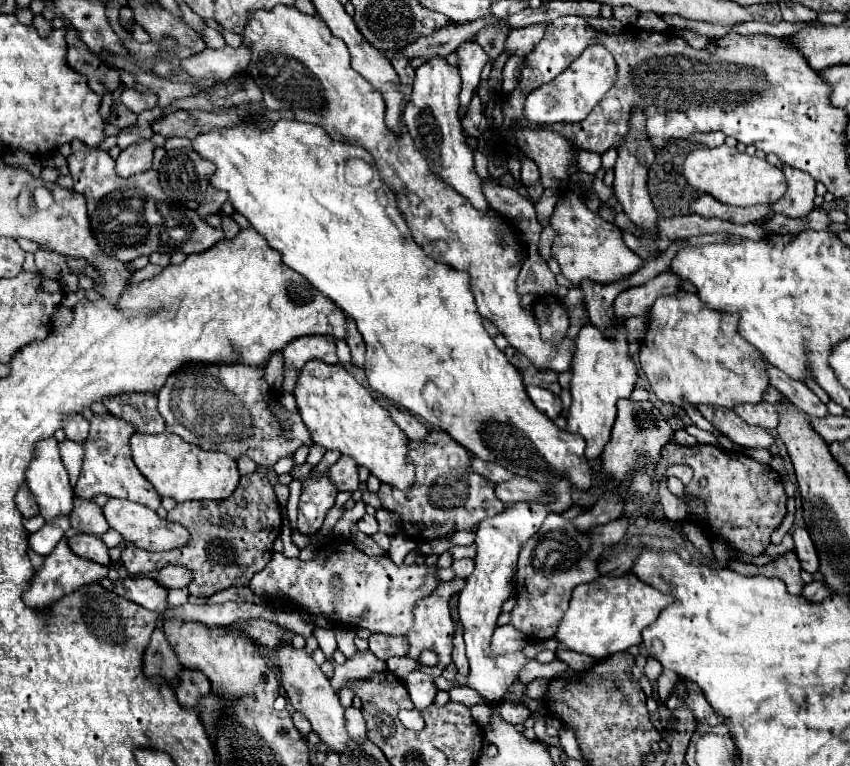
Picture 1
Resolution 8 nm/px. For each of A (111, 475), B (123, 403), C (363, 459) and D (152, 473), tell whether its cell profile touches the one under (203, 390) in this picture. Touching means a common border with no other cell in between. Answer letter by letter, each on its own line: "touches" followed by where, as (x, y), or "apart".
A: apart
B: touches (159, 412)
C: touches (306, 427)
D: touches (200, 446)

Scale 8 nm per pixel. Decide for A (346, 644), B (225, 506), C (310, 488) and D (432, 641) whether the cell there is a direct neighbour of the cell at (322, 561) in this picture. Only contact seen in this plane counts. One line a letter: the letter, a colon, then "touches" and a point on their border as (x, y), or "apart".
A: touches (346, 625)
B: touches (261, 569)
C: apart
D: touches (413, 607)

